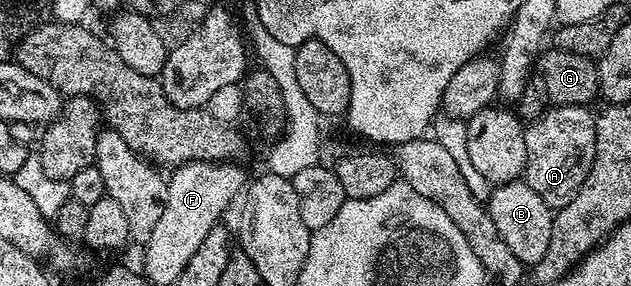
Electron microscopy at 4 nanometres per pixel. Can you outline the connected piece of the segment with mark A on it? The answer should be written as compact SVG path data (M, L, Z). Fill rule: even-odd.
M556 105L525 128L527 162L523 181L554 212L575 198L594 164L597 116L591 111L586 105Z

